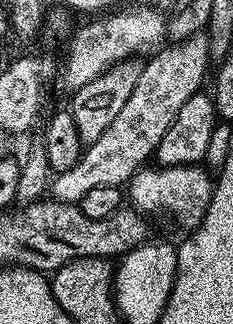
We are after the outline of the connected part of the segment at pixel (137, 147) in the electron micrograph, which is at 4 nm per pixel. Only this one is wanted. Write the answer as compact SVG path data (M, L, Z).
M205 32L193 33L183 41L167 44L157 50L147 61L150 62L146 66L144 64L141 66L138 82L132 95L128 98L128 103L121 108L120 115L116 116L112 125L100 135L98 140L85 148L82 158L76 163L76 167L57 174L51 180L48 193L53 200L81 203L84 195L88 195L88 191L92 191L94 187L125 186L134 178L135 173L149 162L146 160L149 157L151 160L157 154L160 139L164 139L164 135L173 127L176 115L180 115L180 107L184 107L184 103L188 103L188 99L192 99L192 95L203 88L202 80L205 77L207 80L208 74L211 72L212 60L207 34Z

